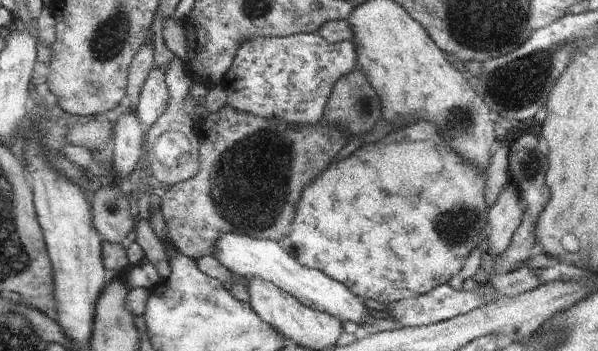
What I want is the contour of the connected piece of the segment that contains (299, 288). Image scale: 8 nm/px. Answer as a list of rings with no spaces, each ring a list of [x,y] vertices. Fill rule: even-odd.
[[[225,232],[216,237],[214,246],[216,260],[232,274],[246,278],[263,278],[294,295],[294,298],[306,306],[334,315],[341,323],[352,320],[360,324],[374,314],[346,286],[328,278],[319,270],[301,265],[295,258],[291,258],[274,239],[258,238],[246,233]]]

